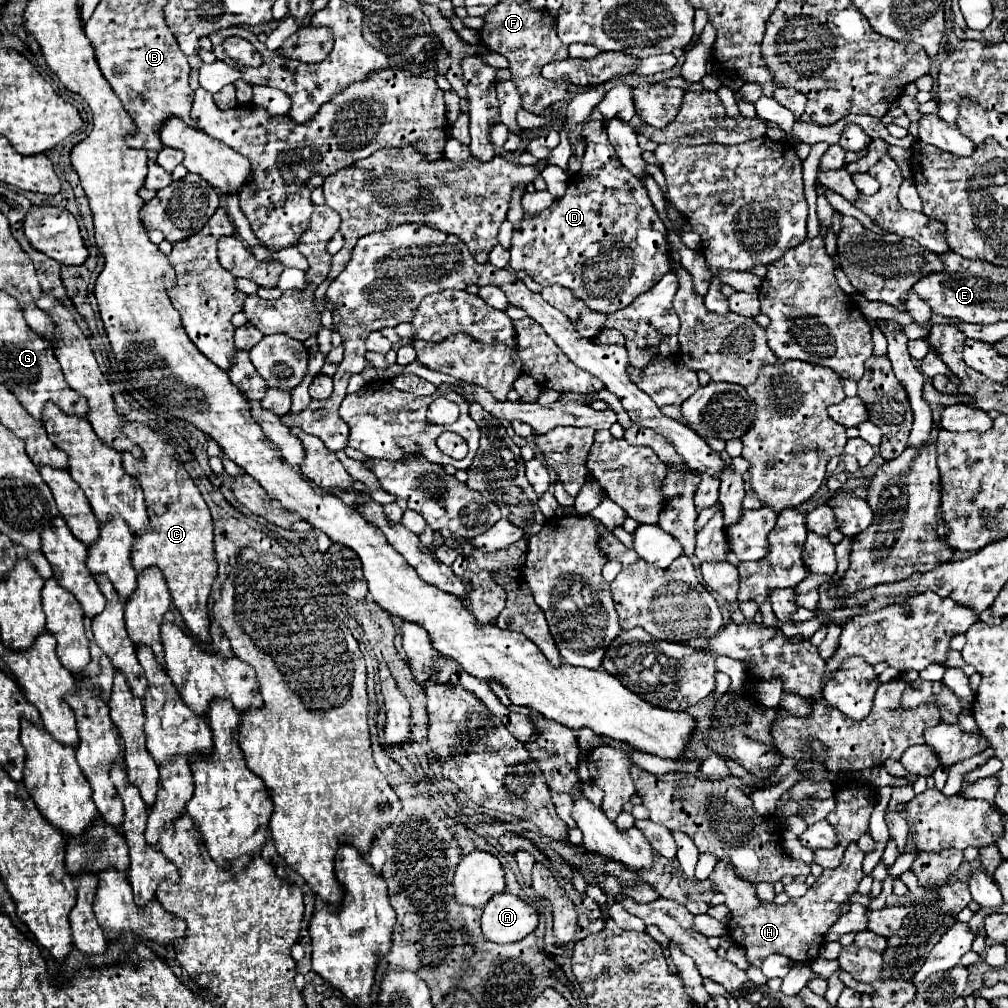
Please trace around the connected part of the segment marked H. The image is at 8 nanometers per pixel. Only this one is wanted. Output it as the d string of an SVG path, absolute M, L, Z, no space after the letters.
M851 843L839 867L825 869L819 881L813 887L809 887L803 897L789 899L785 905L763 903L757 897L755 885L751 881L743 881L741 877L737 877L729 861L717 861L709 881L713 885L713 891L719 891L727 897L725 905L729 907L731 913L729 935L737 945L745 949L747 959L755 967L761 967L765 957L773 953L785 955L795 963L809 963L819 955L819 947L823 943L825 931L841 917L839 907L847 903L853 893L857 893L857 885L863 879L863 871L861 871L863 857L865 853L857 847L857 843Z

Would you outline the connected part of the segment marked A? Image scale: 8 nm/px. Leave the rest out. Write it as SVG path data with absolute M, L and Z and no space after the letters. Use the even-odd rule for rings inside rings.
M497 893L495 897L491 897L481 917L483 935L493 943L519 941L533 933L537 925L537 909L533 909L513 893Z

